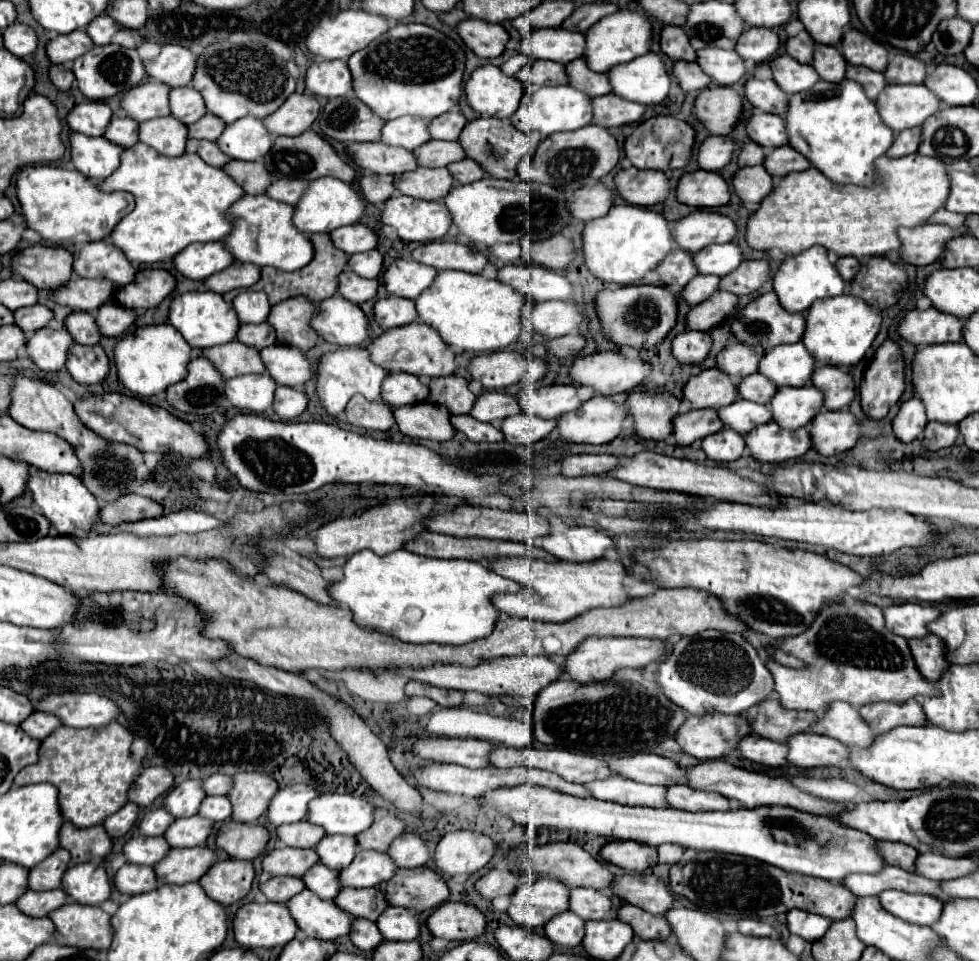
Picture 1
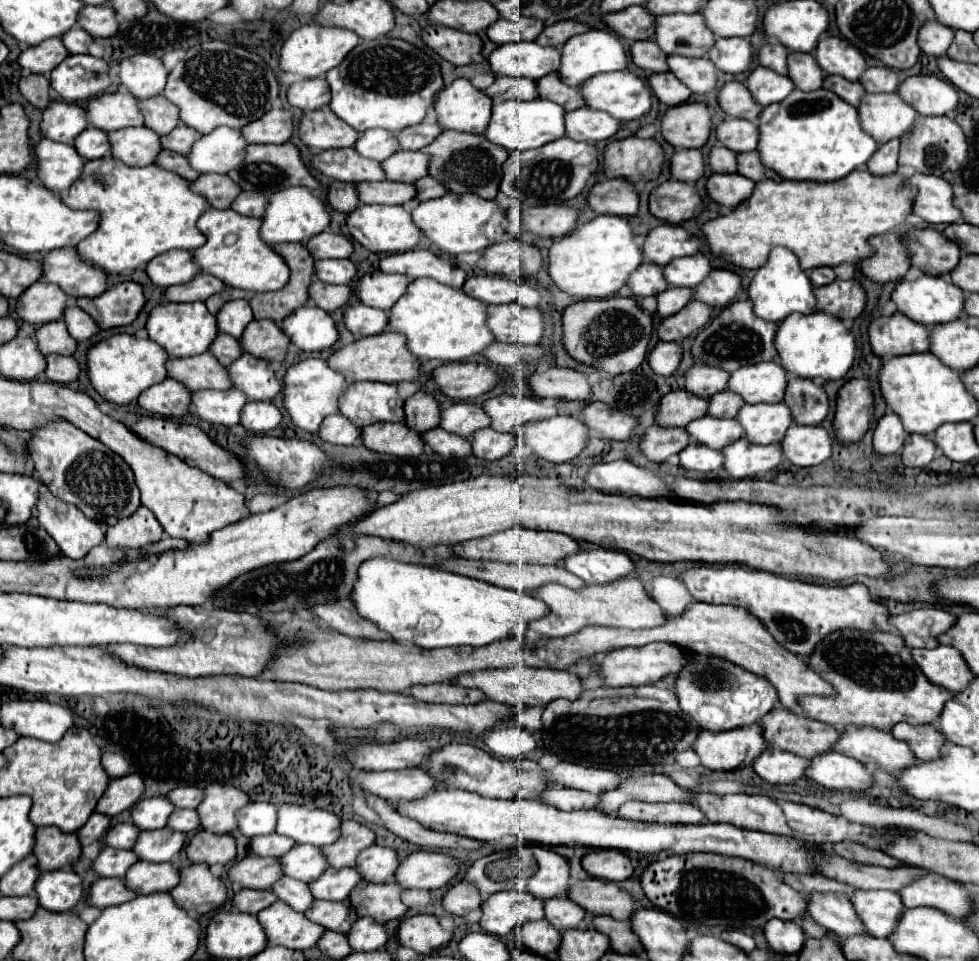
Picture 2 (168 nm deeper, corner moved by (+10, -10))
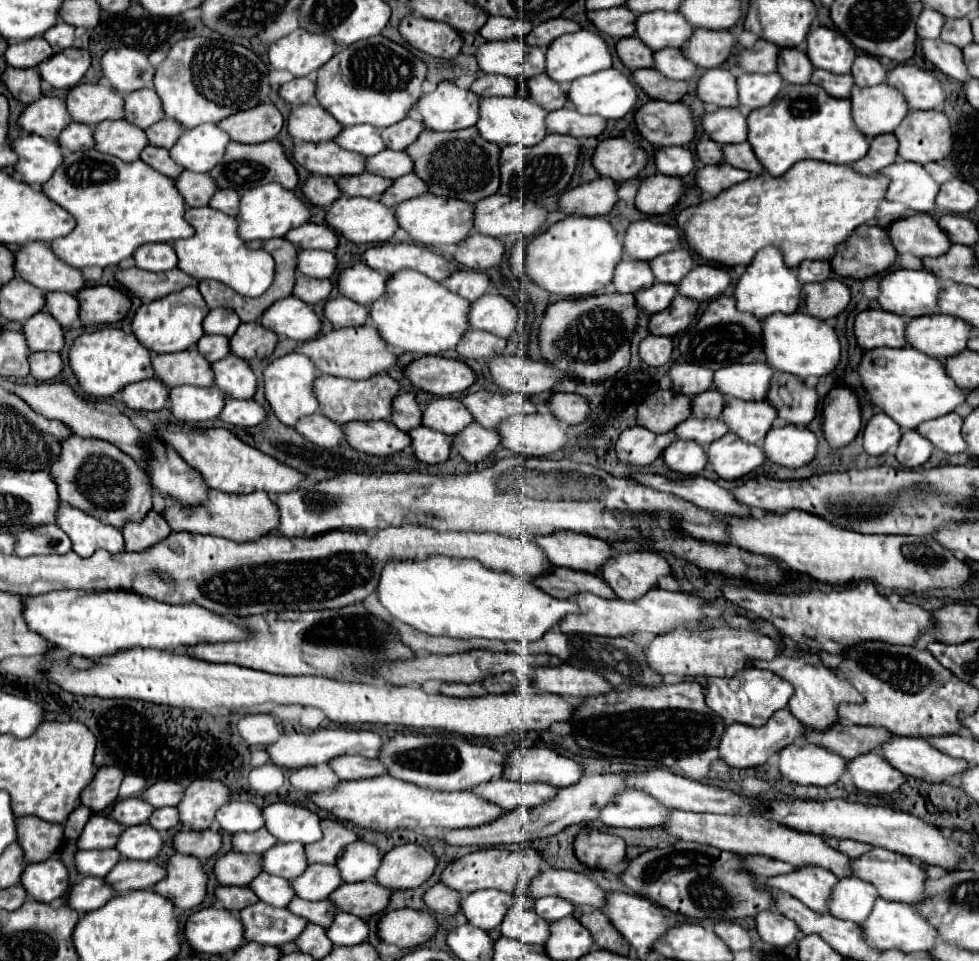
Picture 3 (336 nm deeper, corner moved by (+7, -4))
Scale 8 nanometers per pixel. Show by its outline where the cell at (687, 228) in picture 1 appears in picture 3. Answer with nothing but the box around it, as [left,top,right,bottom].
[625,220,679,260]

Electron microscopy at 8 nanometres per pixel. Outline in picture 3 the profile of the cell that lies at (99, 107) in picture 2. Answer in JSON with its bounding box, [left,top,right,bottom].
[65,84,123,126]

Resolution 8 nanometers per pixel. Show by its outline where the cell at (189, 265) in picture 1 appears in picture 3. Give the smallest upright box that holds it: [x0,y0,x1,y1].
[133,244,177,272]

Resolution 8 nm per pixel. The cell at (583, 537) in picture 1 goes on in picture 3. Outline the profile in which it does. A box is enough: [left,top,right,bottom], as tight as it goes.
[601,552,671,602]

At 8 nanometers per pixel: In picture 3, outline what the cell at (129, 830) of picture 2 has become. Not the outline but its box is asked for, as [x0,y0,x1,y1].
[77,816,123,850]

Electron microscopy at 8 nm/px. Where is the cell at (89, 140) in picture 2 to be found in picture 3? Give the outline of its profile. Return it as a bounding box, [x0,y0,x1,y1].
[57,122,93,152]

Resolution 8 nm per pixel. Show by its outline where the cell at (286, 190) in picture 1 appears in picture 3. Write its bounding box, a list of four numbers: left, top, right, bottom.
[209,190,239,216]

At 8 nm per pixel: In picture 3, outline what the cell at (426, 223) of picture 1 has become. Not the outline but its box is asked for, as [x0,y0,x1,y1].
[325,196,399,244]

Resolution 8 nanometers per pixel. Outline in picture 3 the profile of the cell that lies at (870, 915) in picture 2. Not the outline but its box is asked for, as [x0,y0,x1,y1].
[829,878,877,924]

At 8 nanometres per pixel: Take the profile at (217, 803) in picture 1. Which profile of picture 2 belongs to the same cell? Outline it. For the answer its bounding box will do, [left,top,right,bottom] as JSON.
[168,810,198,832]

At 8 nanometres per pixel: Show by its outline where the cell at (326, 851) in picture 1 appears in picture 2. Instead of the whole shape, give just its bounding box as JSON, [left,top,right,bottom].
[280,844,330,882]

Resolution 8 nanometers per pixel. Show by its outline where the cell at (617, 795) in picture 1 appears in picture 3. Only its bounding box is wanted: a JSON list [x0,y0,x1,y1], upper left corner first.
[471,778,557,810]

